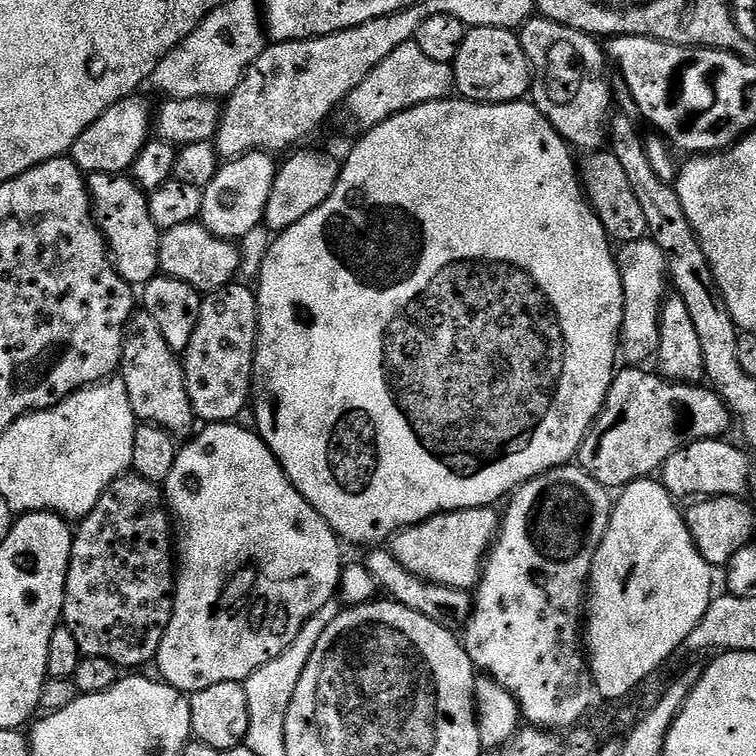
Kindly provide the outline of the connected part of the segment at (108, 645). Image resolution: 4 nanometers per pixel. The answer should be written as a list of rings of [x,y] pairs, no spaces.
[[[135,474],[118,477],[78,527],[72,537],[63,623],[74,634],[74,642],[78,642],[84,656],[106,658],[121,669],[128,668],[124,670],[143,669],[143,664],[155,661],[158,646],[172,621],[174,528],[161,485]]]

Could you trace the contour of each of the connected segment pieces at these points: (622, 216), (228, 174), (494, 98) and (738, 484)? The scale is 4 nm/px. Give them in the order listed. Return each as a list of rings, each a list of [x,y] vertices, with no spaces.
[[[592,150],[585,156],[588,157],[584,161],[579,161],[578,175],[585,197],[602,222],[604,232],[620,246],[645,239],[648,234],[646,218],[642,215],[642,206],[638,206],[638,198],[630,186],[630,178],[626,170],[622,170],[618,158],[614,158],[610,150]]]
[[[247,152],[236,160],[221,163],[218,174],[214,174],[214,182],[204,187],[202,198],[202,214],[199,223],[203,224],[210,234],[223,240],[240,242],[256,227],[265,223],[267,202],[277,174],[278,164],[267,152]]]
[[[469,28],[465,31],[464,41],[454,61],[454,88],[463,99],[475,100],[478,104],[515,104],[529,95],[532,78],[526,50],[522,50],[519,35],[513,29]]]
[[[727,439],[699,440],[693,444],[687,444],[679,448],[665,462],[658,476],[664,485],[664,489],[673,498],[680,496],[692,496],[688,498],[707,498],[710,496],[740,496],[748,488],[752,480],[752,460],[749,453],[743,447],[735,448],[727,444]]]

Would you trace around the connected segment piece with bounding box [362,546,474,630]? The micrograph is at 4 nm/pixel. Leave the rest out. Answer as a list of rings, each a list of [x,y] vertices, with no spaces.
[[[376,546],[369,552],[372,553],[366,558],[363,557],[362,563],[374,578],[377,589],[385,597],[430,618],[430,622],[438,622],[438,626],[443,628],[460,630],[468,623],[468,619],[472,616],[474,600],[465,589],[447,588],[441,584],[432,584],[429,580],[423,580],[410,574],[410,570],[406,570],[406,566],[402,566],[402,562],[398,562],[392,557],[391,551],[387,547]]]

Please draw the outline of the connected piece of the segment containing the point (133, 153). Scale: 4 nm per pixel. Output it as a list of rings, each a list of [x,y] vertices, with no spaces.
[[[133,94],[124,100],[118,101],[110,110],[106,110],[87,128],[74,142],[70,158],[81,172],[115,172],[124,174],[131,169],[133,162],[138,158],[142,146],[148,143],[150,133],[154,128],[154,112],[148,109],[143,95]]]

